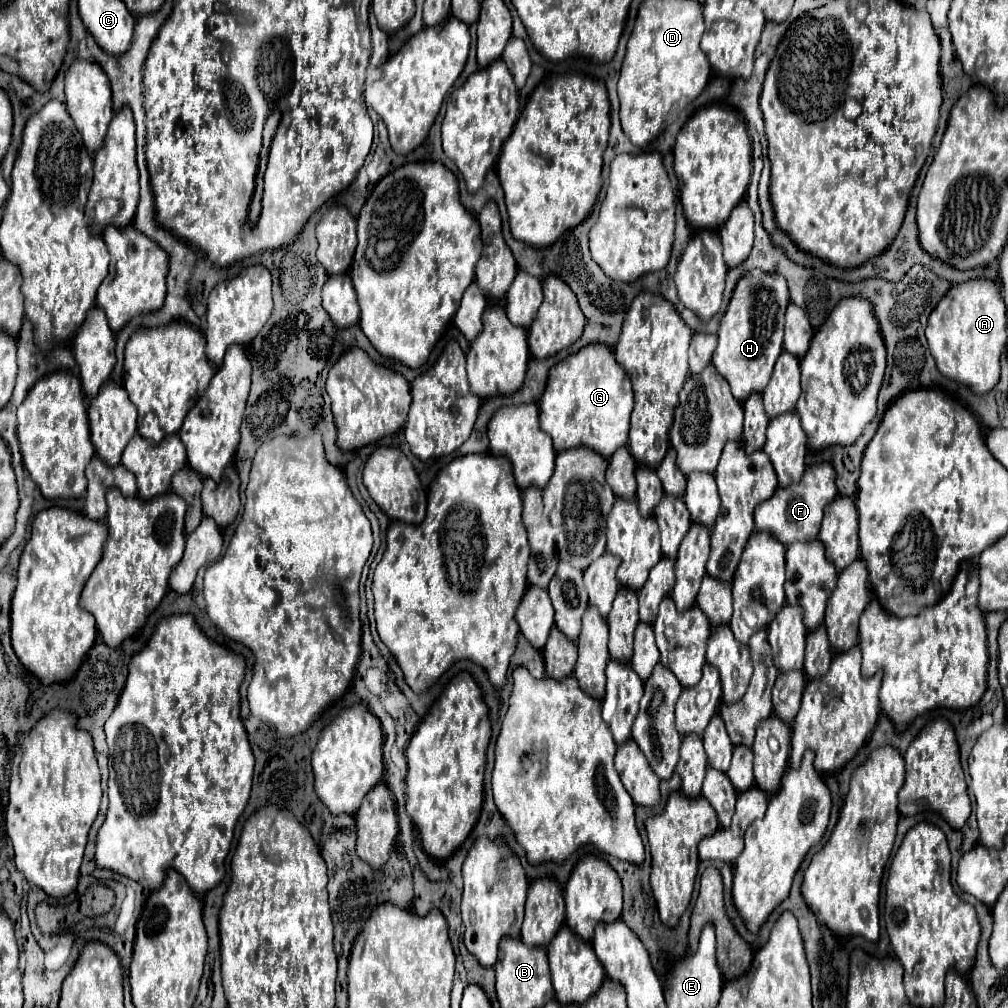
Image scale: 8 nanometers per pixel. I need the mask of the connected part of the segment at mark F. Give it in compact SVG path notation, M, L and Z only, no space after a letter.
M829 463L811 465L803 473L803 481L799 485L777 489L771 499L763 501L755 507L755 531L769 531L783 545L791 545L795 541L815 541L821 529L823 509L837 497L835 487L835 471Z

